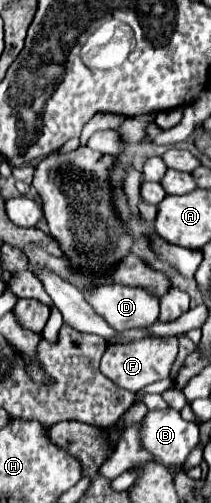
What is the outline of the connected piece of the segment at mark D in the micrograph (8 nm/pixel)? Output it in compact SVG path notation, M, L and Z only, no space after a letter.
M105 284L83 292L87 302L117 332L131 328L149 328L159 318L159 298L145 288L125 284Z

